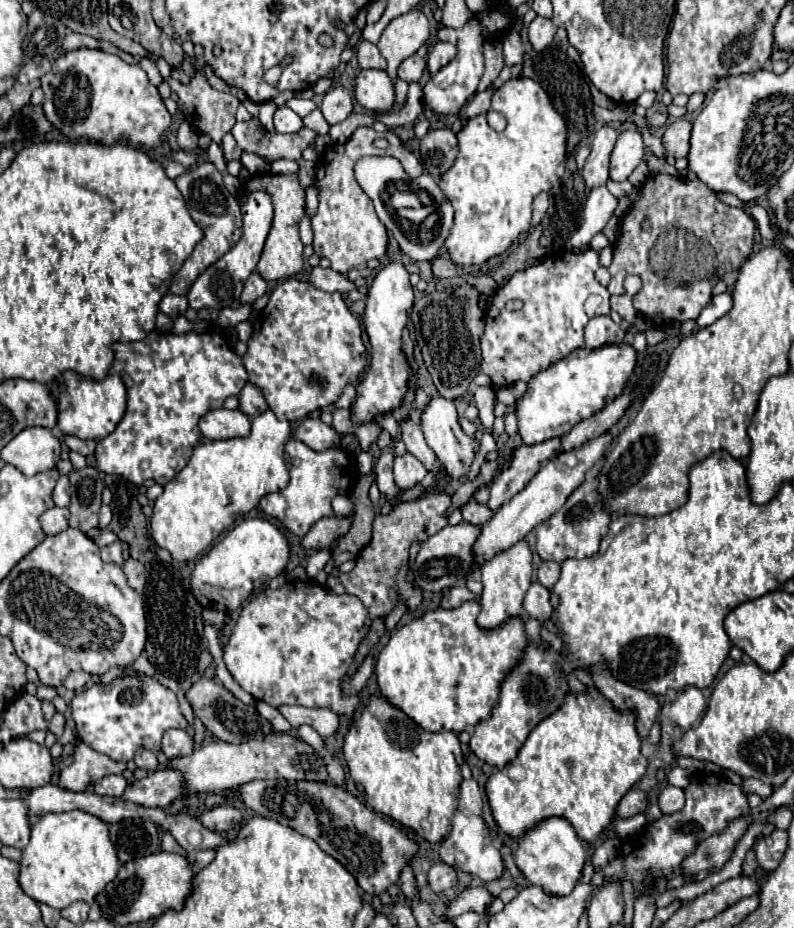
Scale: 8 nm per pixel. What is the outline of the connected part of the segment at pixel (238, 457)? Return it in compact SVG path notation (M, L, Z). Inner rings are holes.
M272 411L256 415L252 421L254 429L248 437L200 443L188 465L164 485L164 493L154 501L150 537L158 547L170 551L174 561L194 561L220 533L250 513L264 495L280 491L288 483L284 443L290 435L290 423L278 421Z

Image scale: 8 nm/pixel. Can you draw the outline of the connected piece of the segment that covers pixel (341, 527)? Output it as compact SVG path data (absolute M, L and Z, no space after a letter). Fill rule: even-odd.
M324 517L320 519L302 539L302 547L304 549L328 549L336 539L340 539L342 535L348 533L350 525L352 525L354 517Z

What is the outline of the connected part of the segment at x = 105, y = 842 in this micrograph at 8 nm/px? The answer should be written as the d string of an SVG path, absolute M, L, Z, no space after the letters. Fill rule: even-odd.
M84 811L46 813L32 827L30 843L22 849L18 883L34 901L62 911L76 901L92 903L116 877L118 869L116 849L108 839L108 825L104 821Z

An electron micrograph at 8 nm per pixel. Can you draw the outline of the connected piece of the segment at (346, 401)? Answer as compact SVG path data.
M348 384L344 388L339 399L335 402L335 406L337 408L350 408L355 395L356 395L355 387L352 386L351 384Z

